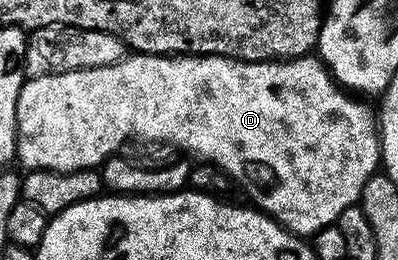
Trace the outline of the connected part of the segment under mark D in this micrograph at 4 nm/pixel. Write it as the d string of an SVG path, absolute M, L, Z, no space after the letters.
M127 54L116 64L97 66L89 70L73 70L56 76L36 76L28 79L17 98L17 118L19 119L18 159L23 159L24 169L48 168L54 172L76 172L82 168L98 169L104 160L116 155L126 140L136 136L139 140L156 140L159 144L172 144L180 148L180 153L190 154L200 161L216 164L223 172L234 178L240 189L247 191L252 205L260 212L267 213L282 228L288 228L300 238L310 238L317 230L338 221L341 210L359 203L361 190L365 182L376 175L381 164L381 128L377 123L377 112L370 108L368 101L356 98L350 91L344 90L335 77L327 70L326 64L318 55L308 54L292 60L228 60L225 56L149 56L146 54Z

